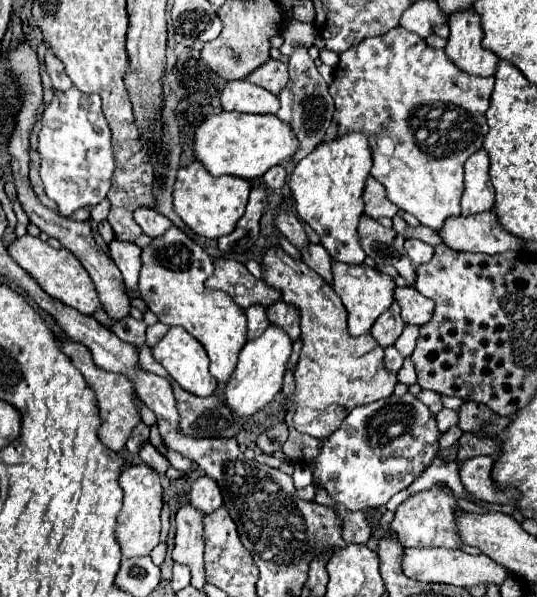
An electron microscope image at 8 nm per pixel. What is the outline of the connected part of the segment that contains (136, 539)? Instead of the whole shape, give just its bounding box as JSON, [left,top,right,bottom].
[116,465,162,557]

